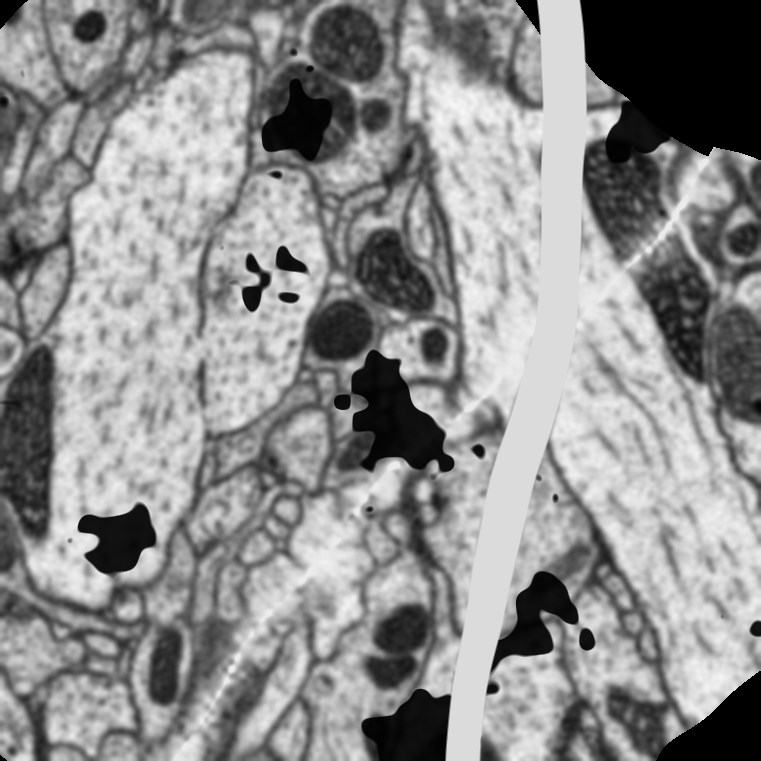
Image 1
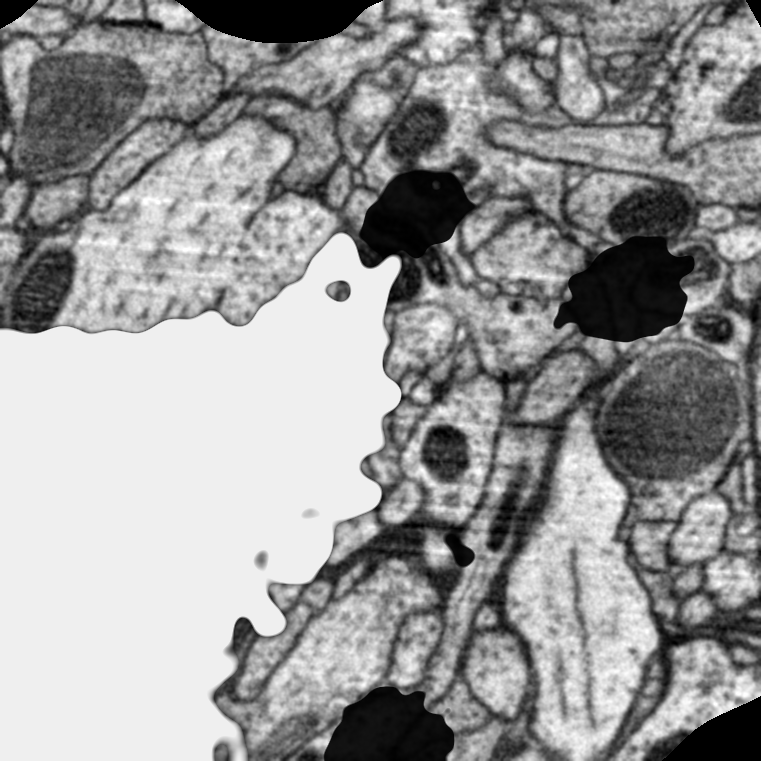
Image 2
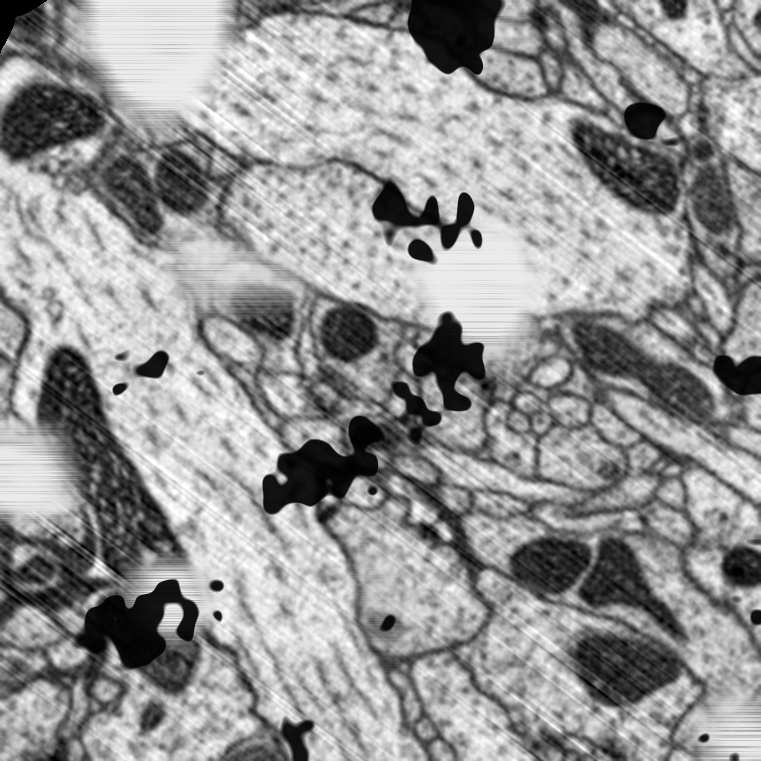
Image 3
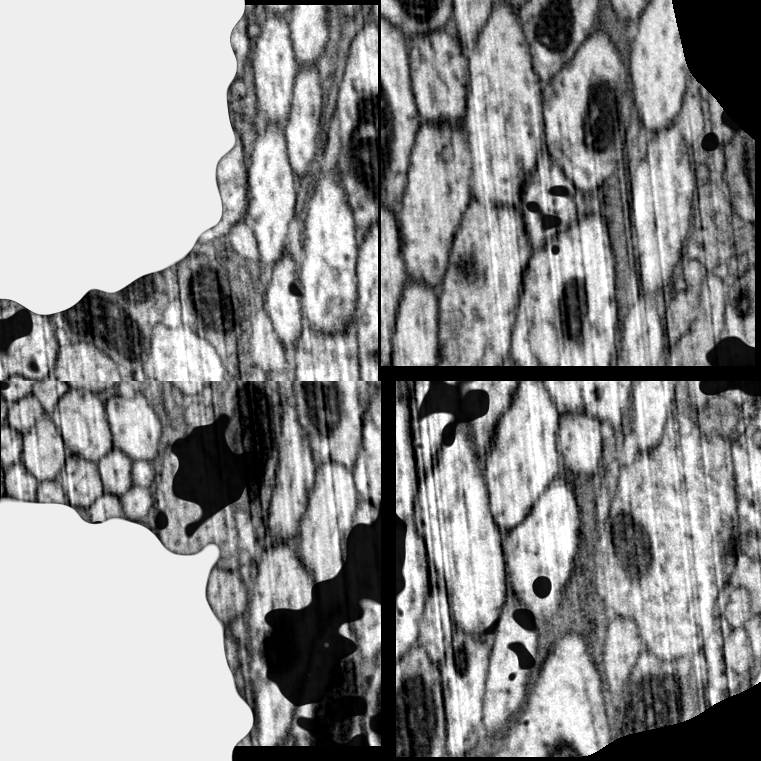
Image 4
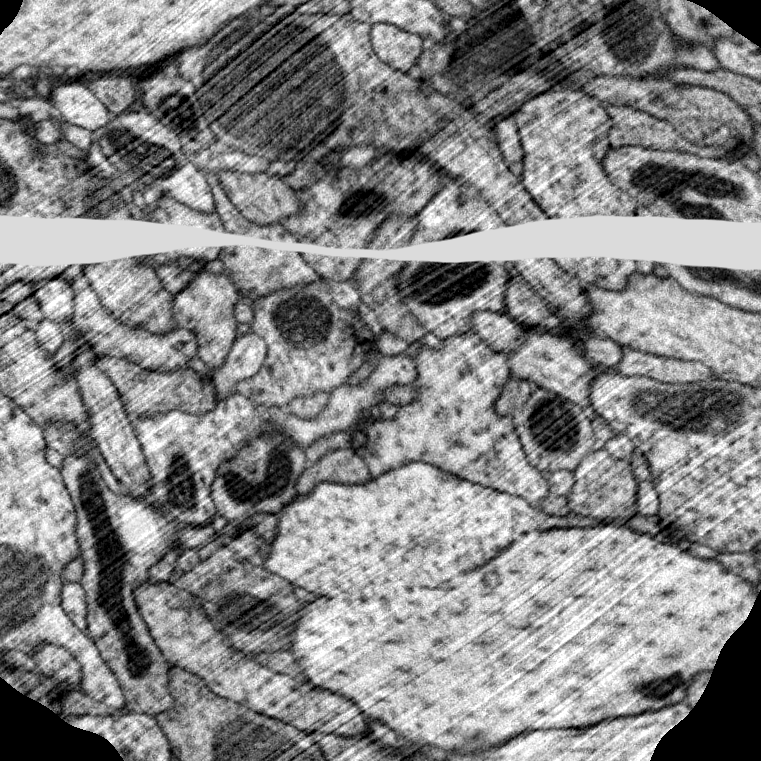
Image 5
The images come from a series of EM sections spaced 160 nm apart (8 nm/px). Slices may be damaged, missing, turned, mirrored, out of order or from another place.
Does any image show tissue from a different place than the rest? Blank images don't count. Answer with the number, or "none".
4

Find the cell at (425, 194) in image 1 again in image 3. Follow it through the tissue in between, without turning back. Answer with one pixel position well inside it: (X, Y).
(231, 342)

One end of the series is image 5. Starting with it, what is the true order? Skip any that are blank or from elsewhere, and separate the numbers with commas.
5, 2, 1, 3

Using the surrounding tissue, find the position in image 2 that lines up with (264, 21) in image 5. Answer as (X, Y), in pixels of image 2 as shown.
(730, 435)

